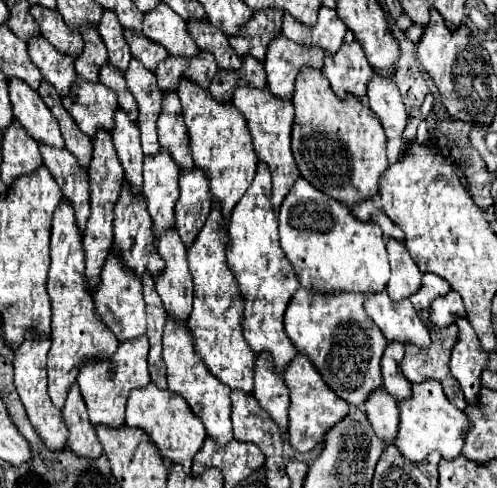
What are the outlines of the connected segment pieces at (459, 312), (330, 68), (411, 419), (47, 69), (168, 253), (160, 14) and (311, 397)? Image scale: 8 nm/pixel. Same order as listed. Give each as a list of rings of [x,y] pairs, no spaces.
[[[450,290],[446,296],[436,298],[430,306],[430,320],[434,326],[448,326],[452,324],[454,316],[464,316],[464,304],[460,294],[456,294],[456,290]]]
[[[344,42],[334,56],[326,56],[328,62],[324,62],[322,72],[330,80],[334,92],[340,98],[344,98],[346,94],[356,94],[362,98],[372,76],[372,66],[368,64],[360,42]]]
[[[424,380],[412,384],[412,394],[404,400],[398,400],[400,410],[400,426],[396,434],[396,446],[410,462],[422,462],[430,452],[438,450],[442,458],[456,458],[464,444],[464,434],[470,426],[468,416],[458,410],[444,394],[440,382]]]
[[[32,36],[28,40],[28,54],[32,62],[40,68],[42,76],[52,82],[52,86],[58,90],[60,96],[68,94],[70,86],[76,80],[74,70],[74,58],[68,54],[60,54],[50,42],[42,36]]]
[[[168,228],[156,242],[160,256],[166,262],[162,274],[156,276],[156,290],[166,306],[170,316],[186,320],[192,312],[192,276],[186,260],[186,246],[176,232],[176,228]]]
[[[160,2],[154,10],[144,14],[142,34],[162,44],[170,54],[180,54],[180,56],[198,54],[198,46],[188,34],[186,20],[180,18],[180,14],[176,14],[164,2]]]
[[[296,354],[296,358],[286,366],[284,382],[290,388],[288,440],[298,452],[308,452],[322,442],[328,428],[332,428],[336,422],[340,422],[340,418],[344,418],[344,414],[348,414],[350,404],[342,402],[342,398],[336,396],[332,388],[328,388],[324,378],[320,378],[316,366],[304,358],[304,354]]]

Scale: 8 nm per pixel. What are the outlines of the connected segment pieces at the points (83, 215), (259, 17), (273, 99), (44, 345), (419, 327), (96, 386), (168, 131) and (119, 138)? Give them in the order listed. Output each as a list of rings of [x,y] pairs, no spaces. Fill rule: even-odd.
[[[40,144],[40,154],[52,176],[56,178],[62,194],[76,206],[76,222],[80,222],[80,228],[84,230],[88,220],[88,194],[90,194],[90,178],[88,170],[78,164],[72,152],[68,148],[54,148],[48,144]]]
[[[268,8],[268,10],[256,10],[252,14],[252,18],[240,28],[240,32],[236,36],[228,36],[228,42],[230,46],[236,50],[236,54],[244,56],[244,54],[252,54],[254,58],[260,58],[264,60],[264,54],[266,54],[266,46],[268,42],[278,36],[280,32],[280,26],[282,26],[282,10],[278,8]],[[274,26],[276,32],[270,32],[266,34],[266,28]]]
[[[238,86],[232,102],[238,106],[238,110],[244,114],[244,118],[248,122],[258,160],[266,162],[270,172],[272,172],[272,204],[274,204],[274,210],[278,210],[280,202],[284,200],[284,194],[288,194],[288,190],[292,188],[292,182],[300,176],[298,166],[296,166],[294,156],[292,156],[292,150],[290,150],[294,106],[290,100],[274,96],[268,86],[266,88]]]
[[[36,332],[26,334],[26,338],[20,344],[20,348],[16,350],[16,358],[14,358],[14,384],[16,384],[18,396],[28,412],[28,418],[30,418],[32,426],[36,426],[36,432],[40,434],[44,444],[50,450],[62,450],[68,440],[68,428],[64,424],[62,412],[52,404],[52,400],[48,396],[48,386],[46,386],[46,354],[48,354],[48,350],[50,350],[50,336],[36,334]]]
[[[382,290],[376,294],[368,294],[364,310],[374,320],[374,324],[384,332],[386,340],[396,340],[402,344],[410,342],[420,348],[428,346],[430,334],[426,326],[420,322],[410,298],[394,302],[388,296],[388,292]]]
[[[144,334],[140,338],[120,342],[110,358],[100,358],[80,368],[76,382],[80,384],[80,392],[86,402],[92,424],[106,424],[112,428],[124,424],[124,406],[128,400],[128,392],[132,388],[146,386],[150,382],[146,358],[148,358],[148,336]]]
[[[164,94],[162,112],[158,118],[158,140],[166,148],[180,168],[192,168],[194,160],[190,154],[190,136],[184,124],[182,106],[178,94]]]
[[[116,108],[114,112],[114,128],[112,128],[112,140],[118,152],[118,158],[122,162],[126,180],[130,182],[132,190],[140,192],[140,178],[142,178],[142,160],[144,152],[140,146],[140,128],[136,122],[128,118],[128,114],[122,108]]]

